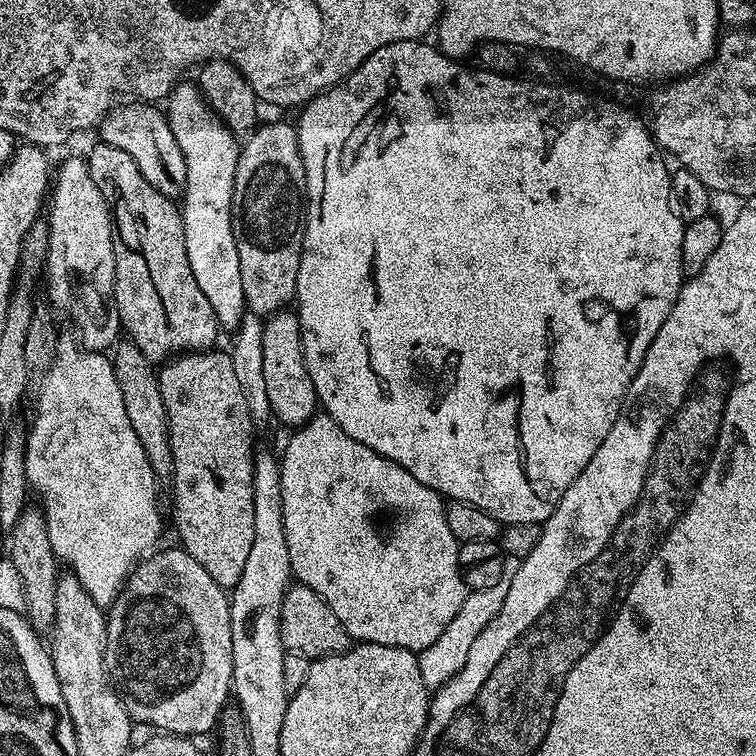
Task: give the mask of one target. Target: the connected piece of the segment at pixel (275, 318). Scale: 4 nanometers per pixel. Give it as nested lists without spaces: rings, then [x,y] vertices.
[[[285,310],[275,312],[273,316],[264,320],[262,330],[262,375],[266,378],[266,398],[270,398],[272,415],[284,424],[299,426],[305,424],[310,417],[317,415],[318,401],[314,382],[310,382],[310,374],[304,365],[304,351],[302,350],[302,334],[300,333],[300,319],[295,311]]]

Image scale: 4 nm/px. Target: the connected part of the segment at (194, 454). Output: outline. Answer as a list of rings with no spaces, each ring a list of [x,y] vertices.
[[[227,351],[216,352],[186,352],[177,354],[167,361],[159,369],[160,389],[162,390],[162,402],[166,402],[166,418],[168,419],[168,437],[170,438],[170,450],[172,451],[172,520],[176,523],[176,532],[180,535],[179,547],[184,549],[214,582],[218,582],[221,588],[231,590],[242,578],[242,570],[246,566],[246,557],[250,554],[250,545],[254,542],[254,447],[252,448],[252,431],[254,425],[250,418],[250,410],[246,406],[246,394],[242,394],[242,386],[238,386],[238,374],[234,374],[234,362]]]

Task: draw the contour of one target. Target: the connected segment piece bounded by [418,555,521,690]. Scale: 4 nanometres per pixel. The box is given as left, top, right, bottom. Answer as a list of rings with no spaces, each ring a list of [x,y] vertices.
[[[505,555],[502,566],[502,578],[498,578],[498,583],[490,586],[486,590],[471,590],[462,602],[458,614],[454,614],[450,626],[442,630],[442,635],[438,637],[438,642],[433,642],[431,646],[426,646],[418,654],[418,670],[422,670],[422,682],[430,690],[441,688],[462,666],[466,666],[466,658],[470,655],[470,650],[474,647],[474,642],[478,642],[478,634],[494,622],[498,610],[502,610],[502,602],[506,602],[506,590],[510,590],[510,582],[514,582],[514,574],[518,574],[518,566],[521,557]]]

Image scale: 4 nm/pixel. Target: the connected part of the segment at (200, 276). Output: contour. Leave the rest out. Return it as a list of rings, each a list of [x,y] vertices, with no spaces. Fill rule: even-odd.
[[[177,83],[166,97],[166,115],[170,130],[174,130],[174,138],[178,140],[178,150],[182,150],[186,160],[186,186],[182,197],[186,258],[190,258],[190,270],[194,270],[194,278],[214,310],[217,325],[234,330],[244,321],[246,311],[242,269],[238,267],[238,246],[234,246],[232,225],[232,187],[241,145],[212,111],[199,87],[195,83],[184,83]]]

